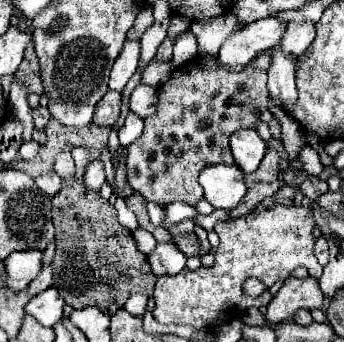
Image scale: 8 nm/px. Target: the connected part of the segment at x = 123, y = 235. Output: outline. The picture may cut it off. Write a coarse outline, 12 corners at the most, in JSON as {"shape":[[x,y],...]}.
{"shape":[[82,180],[52,198],[54,286],[114,314],[156,276]]}

